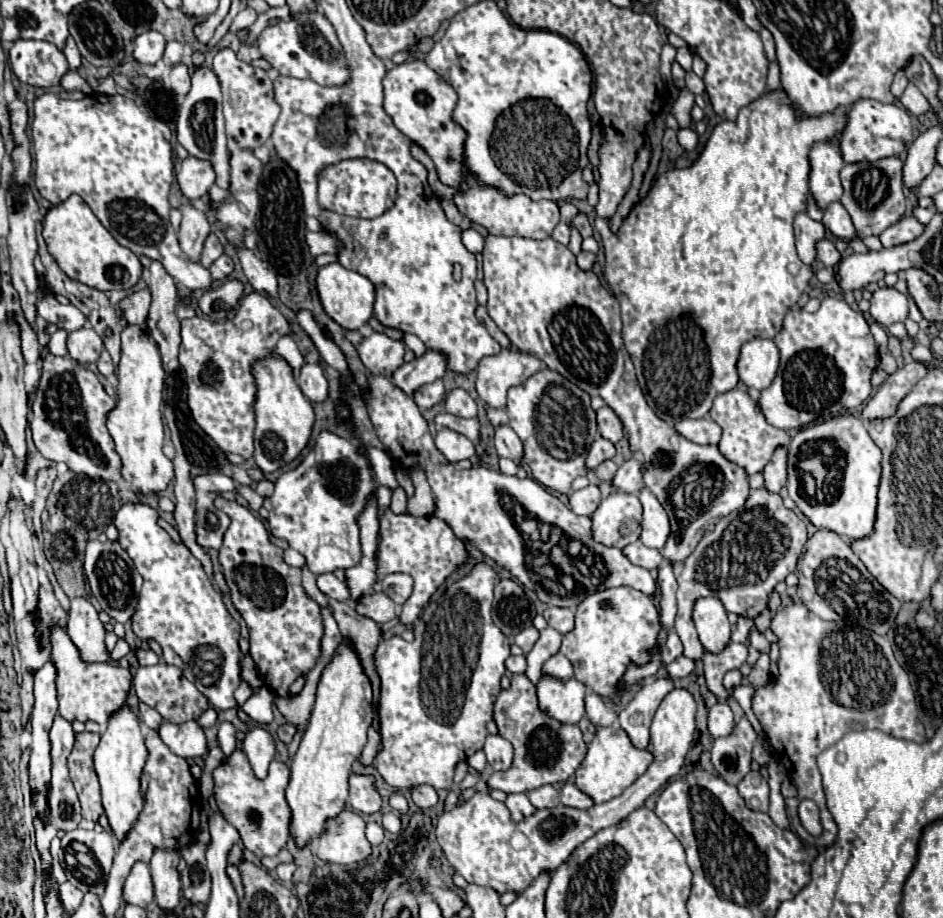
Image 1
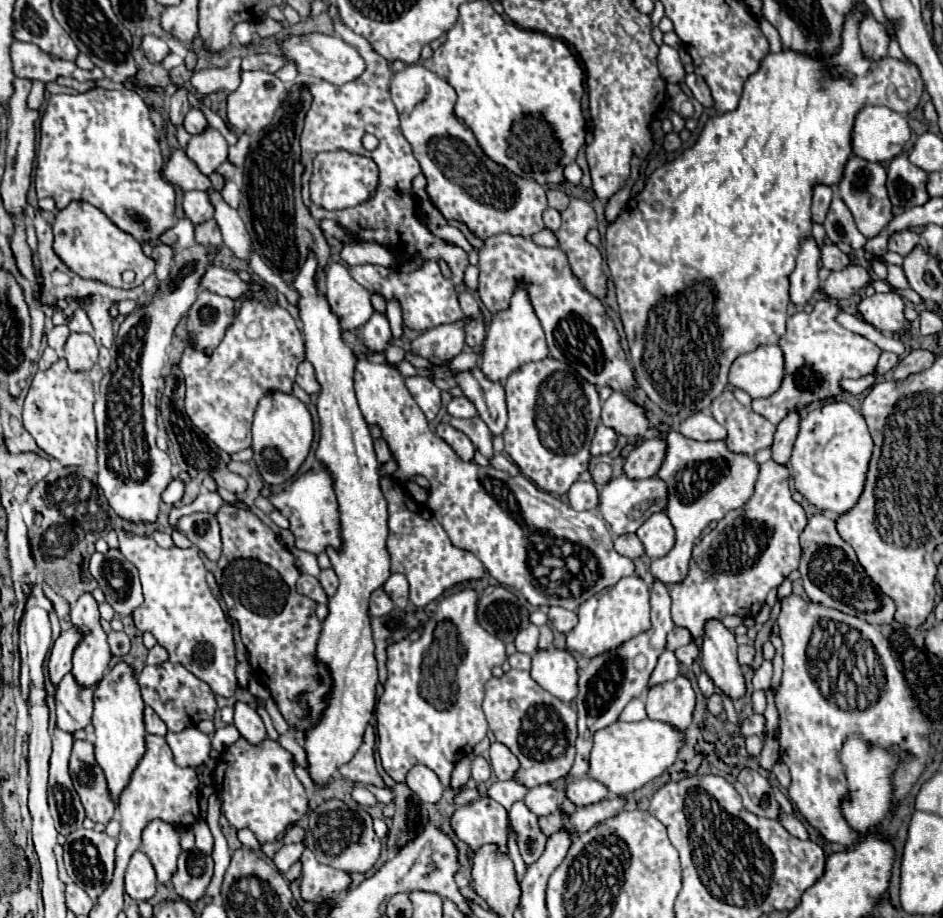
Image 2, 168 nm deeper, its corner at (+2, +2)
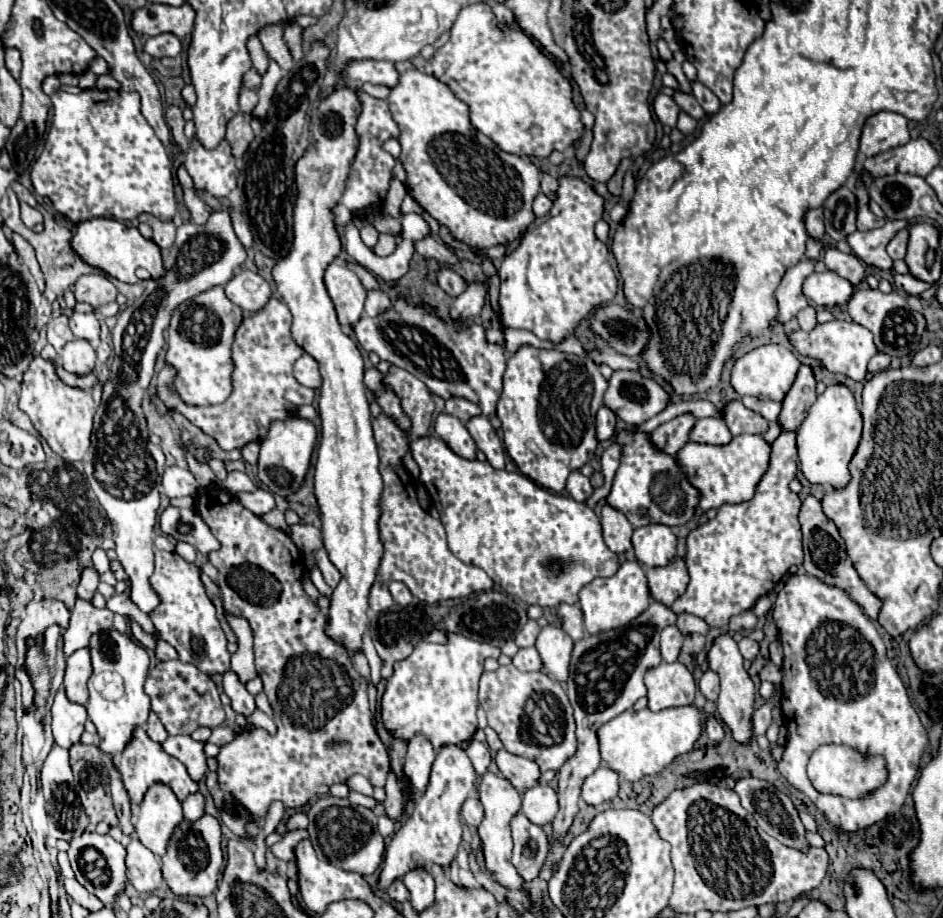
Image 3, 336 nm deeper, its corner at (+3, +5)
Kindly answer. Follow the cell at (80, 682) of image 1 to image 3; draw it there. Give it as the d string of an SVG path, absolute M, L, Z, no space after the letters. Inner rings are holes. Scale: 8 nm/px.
M59 688L51 708L51 716L55 742L63 748L71 748L73 744L77 744L83 734L83 724L87 720L87 708L67 700L67 694L63 692L63 688Z

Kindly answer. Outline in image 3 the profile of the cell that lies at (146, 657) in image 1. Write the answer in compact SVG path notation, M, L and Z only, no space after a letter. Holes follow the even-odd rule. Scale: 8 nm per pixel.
M157 640L155 656L157 656L159 660L175 660L175 658L177 658L177 652L175 652L175 648L169 646L165 640Z

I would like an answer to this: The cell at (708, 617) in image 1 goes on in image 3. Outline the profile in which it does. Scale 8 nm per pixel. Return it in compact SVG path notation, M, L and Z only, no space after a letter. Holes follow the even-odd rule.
M729 634L717 636L713 640L713 646L707 652L707 662L709 662L709 670L717 672L717 676L721 678L721 692L719 692L719 700L717 700L719 716L731 728L733 738L737 742L745 744L753 736L751 714L753 714L753 702L755 702L755 686L753 686L747 670L743 668L743 656L737 648L737 642Z

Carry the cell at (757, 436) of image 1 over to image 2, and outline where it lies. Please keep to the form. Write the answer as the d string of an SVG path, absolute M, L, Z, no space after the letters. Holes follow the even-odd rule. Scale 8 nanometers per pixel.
M724 391L710 405L714 419L728 429L728 449L734 453L754 455L758 449L770 447L776 427L750 407L740 405L732 391Z

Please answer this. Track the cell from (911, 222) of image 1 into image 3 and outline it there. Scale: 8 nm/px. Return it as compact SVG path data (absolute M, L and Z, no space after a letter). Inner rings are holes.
M901 230L895 234L895 238L889 242L887 246L887 252L893 260L897 258L905 258L905 252L907 252L907 242L909 242L909 232L907 230Z

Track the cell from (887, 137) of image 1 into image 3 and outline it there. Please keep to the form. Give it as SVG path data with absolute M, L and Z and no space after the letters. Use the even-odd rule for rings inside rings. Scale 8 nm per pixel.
M877 112L867 118L859 152L865 156L877 156L879 152L887 152L899 144L905 144L909 140L909 128L907 118L897 112Z

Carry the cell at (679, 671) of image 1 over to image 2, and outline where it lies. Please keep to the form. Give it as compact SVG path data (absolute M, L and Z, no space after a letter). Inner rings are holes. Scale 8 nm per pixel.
M694 641L688 643L688 645L684 645L684 647L678 647L678 649L676 649L676 657L678 657L678 661L684 663L684 665L692 665L694 659L698 657L698 653L700 653L700 649L698 649L698 645L696 645Z

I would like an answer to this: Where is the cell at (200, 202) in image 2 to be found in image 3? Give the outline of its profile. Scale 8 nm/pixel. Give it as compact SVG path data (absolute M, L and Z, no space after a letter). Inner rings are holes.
M197 140L185 156L185 168L193 178L197 192L209 192L215 198L227 198L237 186L235 158L227 142L221 142L215 150L205 150Z

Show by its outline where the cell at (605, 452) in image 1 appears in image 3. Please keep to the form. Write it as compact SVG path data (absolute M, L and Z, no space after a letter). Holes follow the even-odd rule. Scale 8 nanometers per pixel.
M601 406L597 412L597 440L599 442L611 440L615 436L615 424L617 424L615 414L609 408Z

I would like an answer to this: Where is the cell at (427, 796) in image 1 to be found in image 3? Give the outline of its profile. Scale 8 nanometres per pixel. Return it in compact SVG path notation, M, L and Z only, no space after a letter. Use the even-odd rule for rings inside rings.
M415 736L409 740L407 748L407 758L405 758L405 776L411 782L411 788L419 794L425 792L429 784L429 774L431 774L431 764L435 762L435 752L427 738Z

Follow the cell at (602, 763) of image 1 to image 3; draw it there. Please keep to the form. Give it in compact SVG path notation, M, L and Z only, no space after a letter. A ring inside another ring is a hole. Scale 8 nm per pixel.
M695 706L667 708L659 712L627 710L599 728L599 752L607 768L615 770L623 780L637 782L645 776L661 772L679 754L693 748L701 734L701 712Z

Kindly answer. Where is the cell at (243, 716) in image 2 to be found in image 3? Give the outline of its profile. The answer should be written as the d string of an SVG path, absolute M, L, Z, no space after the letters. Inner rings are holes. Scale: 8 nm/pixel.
M227 672L223 674L223 690L225 694L231 698L231 708L237 712L237 714L243 714L243 716L251 716L255 712L255 700L253 696L245 690L245 686L237 680L237 676L233 672Z

